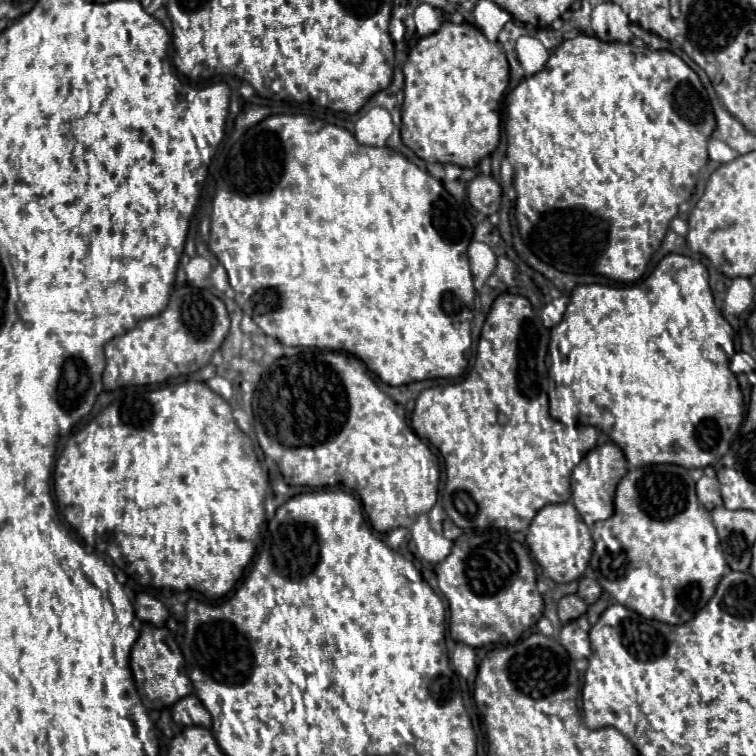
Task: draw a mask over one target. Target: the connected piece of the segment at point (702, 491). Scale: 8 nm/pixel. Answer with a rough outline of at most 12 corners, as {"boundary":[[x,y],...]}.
{"boundary":[[702,476],[696,482],[698,500],[712,510],[722,506],[716,478]]}

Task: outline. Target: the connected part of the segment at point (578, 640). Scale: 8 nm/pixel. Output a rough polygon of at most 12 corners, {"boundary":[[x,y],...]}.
{"boundary":[[564,624],[558,640],[572,660],[592,656],[588,632]]}

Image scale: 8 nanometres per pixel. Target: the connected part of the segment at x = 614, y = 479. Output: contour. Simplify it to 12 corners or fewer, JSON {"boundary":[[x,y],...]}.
{"boundary":[[596,446],[573,469],[570,501],[582,520],[612,516],[628,470],[620,446]]}

